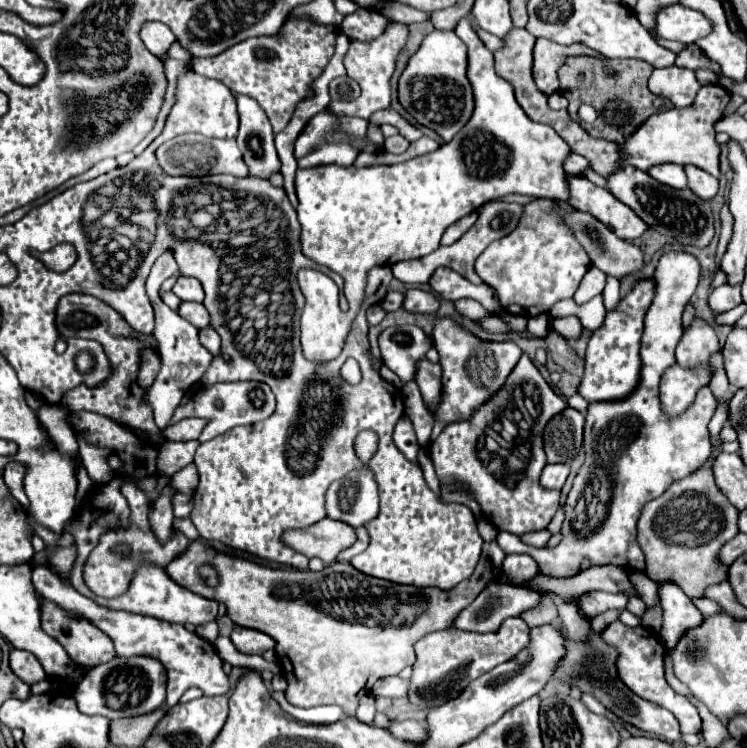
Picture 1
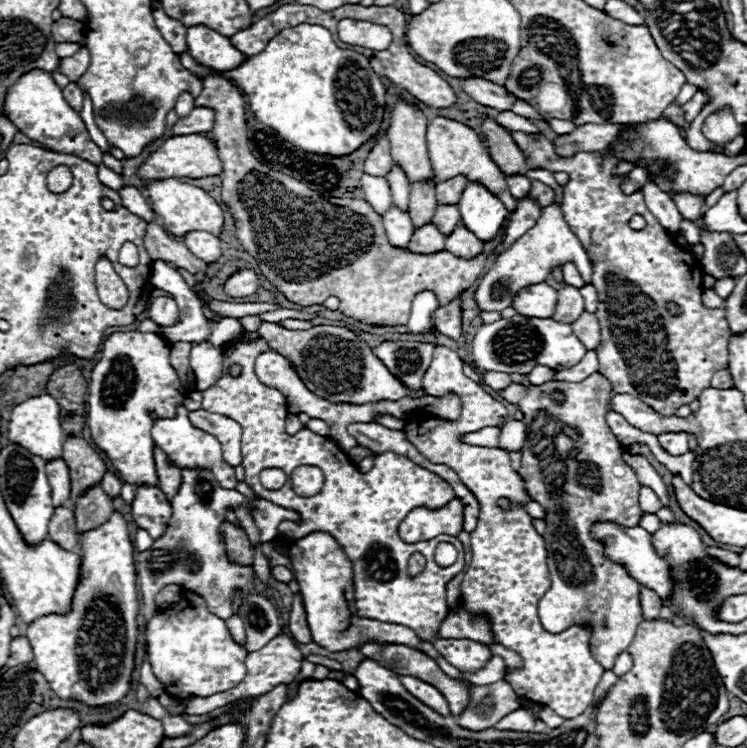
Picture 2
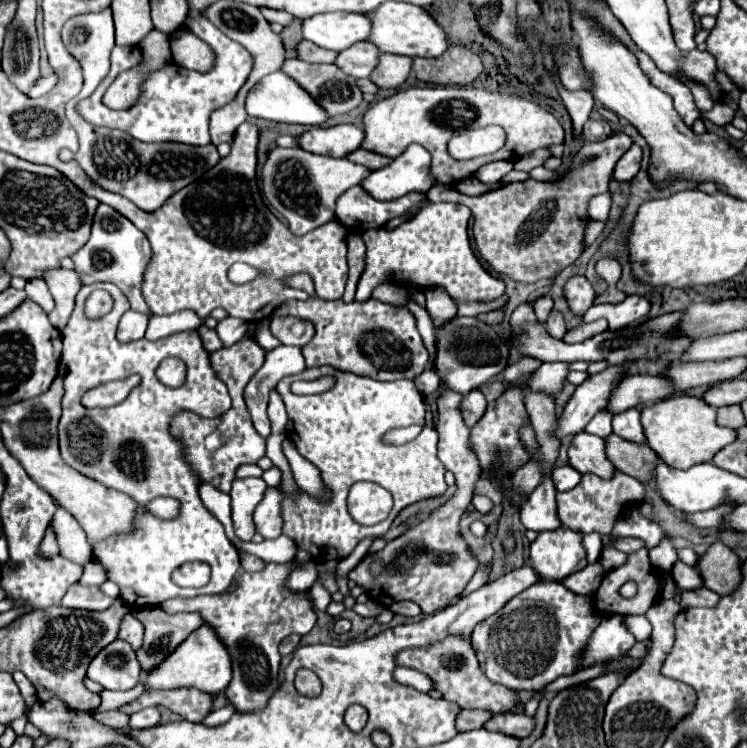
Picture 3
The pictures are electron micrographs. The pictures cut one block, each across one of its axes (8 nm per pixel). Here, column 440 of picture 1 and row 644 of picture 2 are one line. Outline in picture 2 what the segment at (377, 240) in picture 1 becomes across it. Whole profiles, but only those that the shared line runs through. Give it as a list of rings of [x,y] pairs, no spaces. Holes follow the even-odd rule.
[[[182,590],[182,600],[168,608],[160,608],[144,628],[144,640],[154,676],[164,684],[170,696],[214,696],[234,688],[244,678],[246,648],[238,646],[218,616],[208,612],[204,600],[196,592]]]

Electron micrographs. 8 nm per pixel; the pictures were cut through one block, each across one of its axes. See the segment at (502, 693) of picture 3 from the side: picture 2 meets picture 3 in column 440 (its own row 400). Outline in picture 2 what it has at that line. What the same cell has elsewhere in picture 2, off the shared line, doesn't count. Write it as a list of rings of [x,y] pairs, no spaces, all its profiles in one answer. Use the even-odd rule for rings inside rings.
[[[510,132],[518,148],[524,152],[528,164],[532,168],[548,168],[550,172],[568,172],[570,184],[563,187],[562,212],[570,230],[578,236],[582,246],[586,248],[590,262],[594,266],[592,286],[598,292],[598,310],[596,318],[600,322],[600,346],[596,348],[602,376],[606,376],[616,394],[630,394],[640,398],[652,410],[662,416],[672,416],[682,404],[690,404],[700,396],[704,388],[710,386],[710,378],[728,366],[728,342],[730,328],[726,322],[726,310],[710,310],[702,304],[702,274],[700,260],[692,256],[692,252],[676,246],[668,236],[666,228],[662,228],[652,212],[644,204],[642,190],[626,196],[620,192],[622,178],[612,176],[612,168],[618,164],[616,160],[602,160],[598,154],[576,154],[572,158],[558,158],[554,154],[554,146],[548,138],[526,134],[526,132]],[[640,214],[646,218],[644,230],[632,230],[628,226],[630,218]],[[668,302],[676,302],[680,306],[680,314],[672,316],[668,312]]]

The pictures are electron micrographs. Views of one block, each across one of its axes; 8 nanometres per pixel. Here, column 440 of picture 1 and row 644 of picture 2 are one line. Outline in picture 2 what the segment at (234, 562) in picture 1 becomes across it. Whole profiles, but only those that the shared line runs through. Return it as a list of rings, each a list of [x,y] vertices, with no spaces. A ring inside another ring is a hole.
[[[594,372],[582,382],[546,382],[542,386],[510,384],[498,394],[516,404],[524,412],[526,422],[526,444],[522,448],[522,466],[518,474],[524,480],[524,488],[530,500],[538,502],[546,510],[546,534],[544,544],[548,550],[548,572],[550,588],[540,600],[540,620],[550,632],[562,632],[566,626],[588,622],[592,626],[590,650],[592,656],[602,664],[604,670],[612,670],[618,652],[626,650],[634,640],[636,626],[642,622],[640,608],[640,584],[626,572],[622,564],[614,564],[604,556],[604,544],[592,538],[592,526],[596,522],[614,522],[626,528],[638,526],[642,518],[638,492],[640,482],[636,472],[622,460],[622,444],[606,424],[606,412],[610,410],[612,386],[600,374]]]

